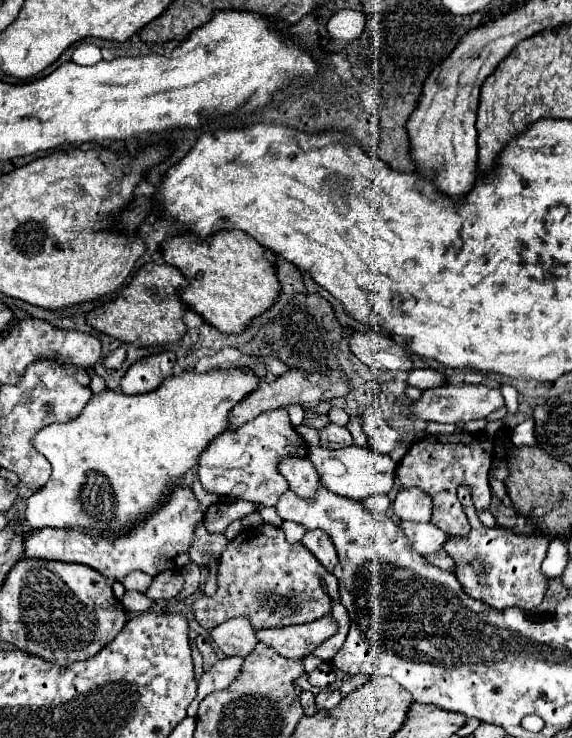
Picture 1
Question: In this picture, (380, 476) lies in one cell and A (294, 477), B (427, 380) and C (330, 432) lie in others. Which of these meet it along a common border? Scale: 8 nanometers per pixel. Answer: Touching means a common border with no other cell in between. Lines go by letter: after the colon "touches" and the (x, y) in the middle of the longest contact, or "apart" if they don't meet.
A: touches (314, 467)
B: apart
C: touches (336, 448)

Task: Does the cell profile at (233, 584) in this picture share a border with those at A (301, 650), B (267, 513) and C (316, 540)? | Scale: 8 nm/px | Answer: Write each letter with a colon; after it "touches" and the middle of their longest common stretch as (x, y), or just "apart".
A: touches (294, 624)
B: touches (271, 524)
C: touches (315, 557)

